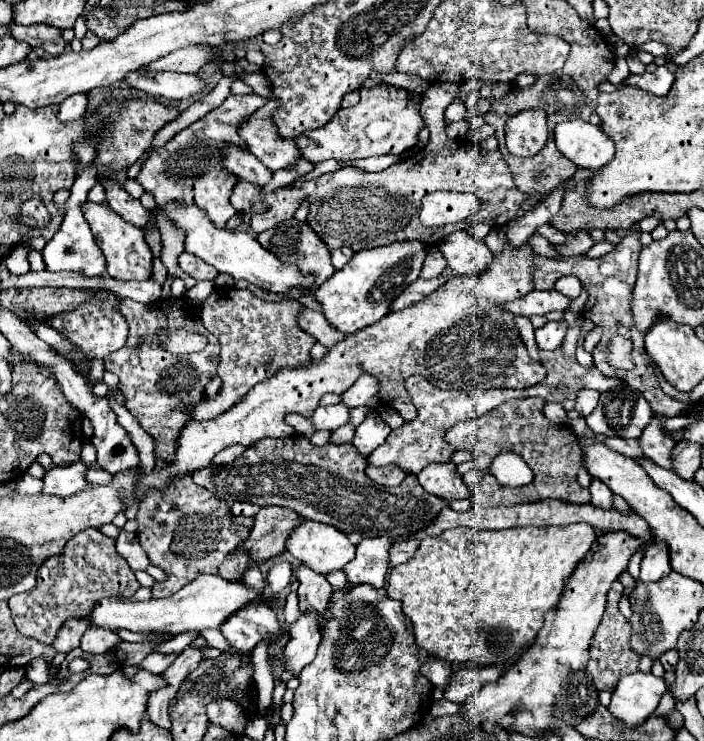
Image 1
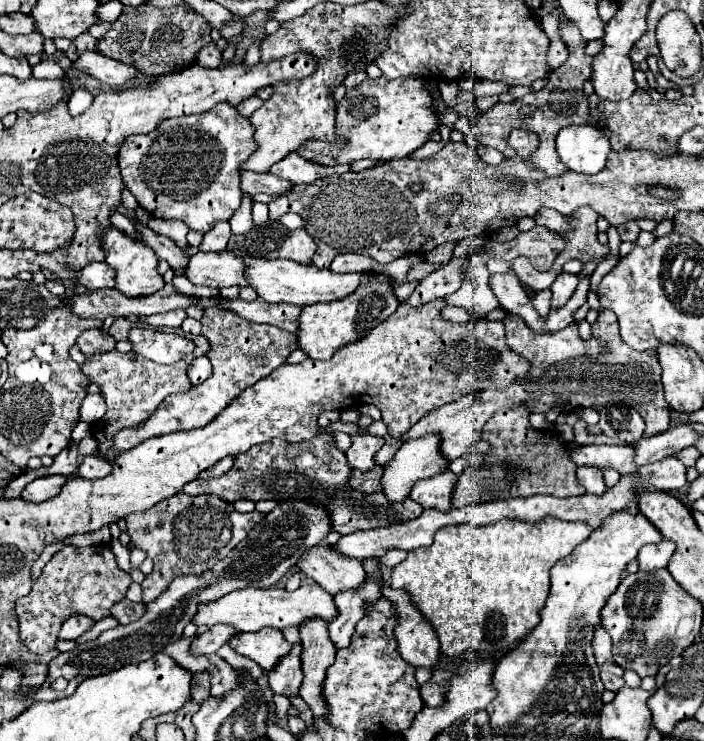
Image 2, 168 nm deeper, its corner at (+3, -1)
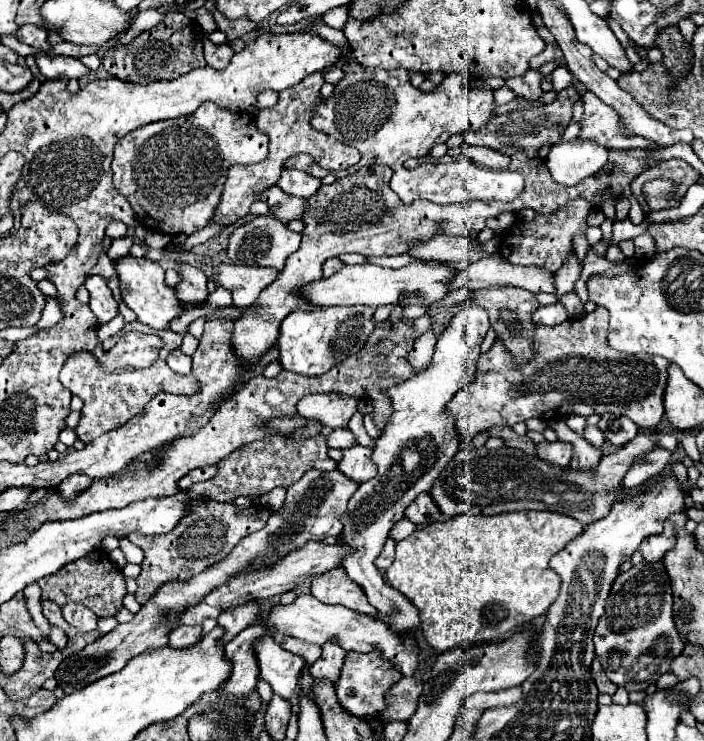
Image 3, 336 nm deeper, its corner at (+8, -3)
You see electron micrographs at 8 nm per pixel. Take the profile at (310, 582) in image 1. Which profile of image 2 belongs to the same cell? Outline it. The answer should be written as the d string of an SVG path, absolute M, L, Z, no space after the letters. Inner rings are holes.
M308 620L300 628L300 640L302 640L302 672L304 682L300 686L302 700L310 706L314 718L322 718L328 714L328 704L322 694L322 684L326 680L326 670L330 664L334 664L334 646L328 638L328 624L322 624L322 620Z

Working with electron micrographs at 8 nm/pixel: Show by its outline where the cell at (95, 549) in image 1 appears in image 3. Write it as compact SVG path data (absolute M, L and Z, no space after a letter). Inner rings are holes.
M103 548L93 550L93 554L87 554L85 558L79 558L77 562L69 562L65 570L59 570L57 574L51 574L49 578L41 578L37 584L43 590L41 602L51 600L59 606L65 606L69 602L81 602L87 608L91 608L99 618L115 616L123 608L123 596L127 594L121 570L111 562L109 554Z

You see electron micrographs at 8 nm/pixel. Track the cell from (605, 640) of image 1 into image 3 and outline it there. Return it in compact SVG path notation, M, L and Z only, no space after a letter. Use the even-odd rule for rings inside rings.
M597 658L593 660L593 666L591 666L591 674L593 674L593 678L595 678L595 684L597 684L599 692L605 692L605 694L615 694L617 686L615 686L615 684L613 684L609 678L605 678L605 672L601 670L601 664L597 662Z

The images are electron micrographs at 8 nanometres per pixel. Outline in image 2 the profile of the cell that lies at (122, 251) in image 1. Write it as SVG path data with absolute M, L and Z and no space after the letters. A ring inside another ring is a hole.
M110 226L104 232L104 252L106 252L106 264L116 270L116 288L128 296L128 298L140 298L156 294L164 288L162 274L158 272L158 258L154 250L148 244L140 244L124 236L118 228Z

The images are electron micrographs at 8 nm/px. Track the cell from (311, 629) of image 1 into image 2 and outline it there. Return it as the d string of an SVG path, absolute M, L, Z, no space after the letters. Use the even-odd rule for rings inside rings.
M294 644L292 648L294 648L294 652L290 652L290 656L286 656L286 660L282 660L282 664L278 664L278 668L272 674L268 674L270 690L274 694L282 694L286 698L296 696L298 688L302 684L302 670L298 664L300 644Z

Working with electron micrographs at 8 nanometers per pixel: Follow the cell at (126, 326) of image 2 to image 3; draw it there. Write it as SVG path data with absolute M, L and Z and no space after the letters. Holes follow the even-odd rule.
M141 324L139 328L123 328L123 330L138 330L145 334L155 334L160 338L163 338L165 346L161 348L161 356L159 360L149 366L149 368L141 368L141 370L133 370L133 368L121 368L121 370L115 370L115 372L105 372L101 362L97 360L95 354L89 354L89 352L77 352L77 354L71 354L69 356L69 362L65 362L63 370L61 370L61 384L65 388L69 388L73 394L77 394L85 406L81 410L83 418L83 426L79 430L79 424L77 424L77 436L89 444L93 438L99 438L101 434L109 432L109 430L115 430L119 428L121 424L125 424L127 420L131 420L133 416L137 416L145 404L157 394L157 392L171 392L171 394L195 394L197 390L197 380L193 374L189 376L181 376L181 374L175 374L169 366L167 366L167 356L175 350L175 348L181 348L181 342L183 342L183 336L165 328L165 330L154 330Z

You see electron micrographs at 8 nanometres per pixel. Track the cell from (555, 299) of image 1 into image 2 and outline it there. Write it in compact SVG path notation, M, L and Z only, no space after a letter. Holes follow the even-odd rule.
M562 272L552 284L552 306L554 308L564 306L570 300L570 296L574 294L576 284L578 284L578 276L576 274Z

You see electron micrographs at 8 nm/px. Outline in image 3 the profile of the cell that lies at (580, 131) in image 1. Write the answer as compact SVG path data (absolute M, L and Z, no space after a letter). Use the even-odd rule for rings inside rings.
M573 138L559 140L551 146L547 166L555 182L563 186L575 186L583 178L601 170L607 162L607 148L593 140Z

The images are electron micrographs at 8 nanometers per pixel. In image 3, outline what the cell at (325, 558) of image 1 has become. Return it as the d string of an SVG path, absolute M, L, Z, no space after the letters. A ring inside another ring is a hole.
M343 566L333 568L327 574L315 576L311 584L311 594L325 604L341 604L367 616L377 614L377 610L369 604L363 588L347 578Z

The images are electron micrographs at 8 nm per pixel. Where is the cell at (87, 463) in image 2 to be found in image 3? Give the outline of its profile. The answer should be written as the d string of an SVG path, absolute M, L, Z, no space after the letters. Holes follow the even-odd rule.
M71 474L69 478L65 478L65 482L59 484L59 490L61 490L61 494L65 494L65 498L71 498L73 494L89 488L91 482L93 480L87 474Z

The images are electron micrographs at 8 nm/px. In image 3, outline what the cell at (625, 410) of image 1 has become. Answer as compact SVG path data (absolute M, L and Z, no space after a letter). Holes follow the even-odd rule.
M605 412L601 416L597 426L605 434L607 442L611 442L613 446L625 446L639 432L639 428L637 428L637 424L633 424L633 420L629 420L625 416L615 416L615 414L609 414L609 412Z

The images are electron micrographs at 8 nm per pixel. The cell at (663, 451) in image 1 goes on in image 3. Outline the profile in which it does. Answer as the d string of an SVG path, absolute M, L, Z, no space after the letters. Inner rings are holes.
M597 308L595 312L583 318L571 318L553 328L535 326L535 334L531 340L535 358L525 364L517 364L513 360L513 354L507 352L505 344L501 340L495 340L491 350L479 358L475 380L469 382L465 388L461 388L445 408L451 416L455 416L459 440L465 444L471 444L479 432L485 432L487 428L495 424L513 426L529 418L553 420L553 418L569 416L569 414L589 416L593 412L621 414L631 418L643 430L653 430L663 418L663 390L667 382L669 360L659 356L649 356L649 354L639 354L639 356L621 354L609 346L607 330L609 330L609 312L605 308Z

